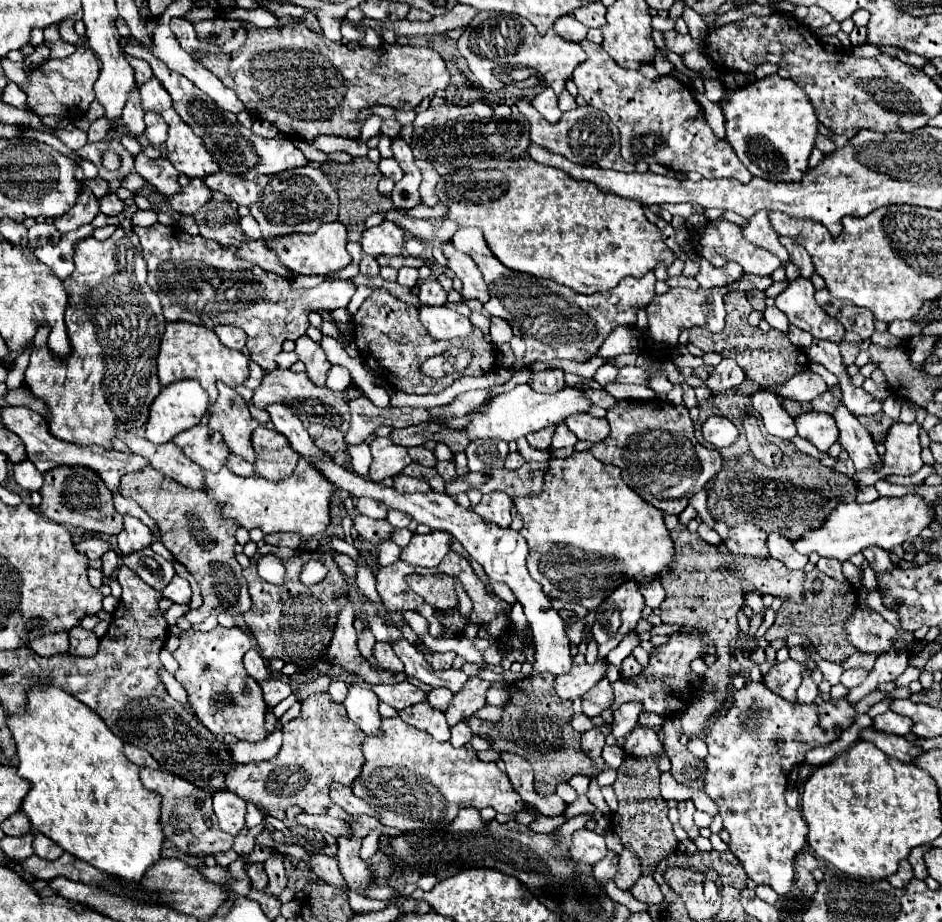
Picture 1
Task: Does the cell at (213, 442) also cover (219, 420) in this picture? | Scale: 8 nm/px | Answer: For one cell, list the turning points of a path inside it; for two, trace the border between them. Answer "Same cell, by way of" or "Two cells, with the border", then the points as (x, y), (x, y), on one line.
Two cells, with the border (208, 425), (211, 429), (218, 431), (223, 436), (223, 441), (225, 441), (227, 447), (231, 450), (231, 454)

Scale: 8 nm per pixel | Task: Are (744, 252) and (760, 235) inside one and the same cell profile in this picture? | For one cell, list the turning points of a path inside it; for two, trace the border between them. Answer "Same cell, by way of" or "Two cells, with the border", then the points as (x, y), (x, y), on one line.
Two cells, with the border (740, 227), (743, 237), (748, 242), (770, 251), (776, 258), (780, 259), (782, 264)

